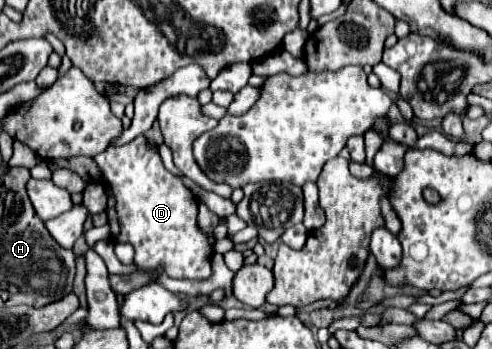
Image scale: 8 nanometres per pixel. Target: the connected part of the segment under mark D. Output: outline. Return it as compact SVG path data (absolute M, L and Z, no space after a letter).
M144 136L124 146L110 146L94 156L108 186L108 224L116 242L128 242L136 250L140 268L160 268L170 278L208 278L208 258L214 252L208 234L198 226L198 202L194 194L164 168L158 152L148 148Z

